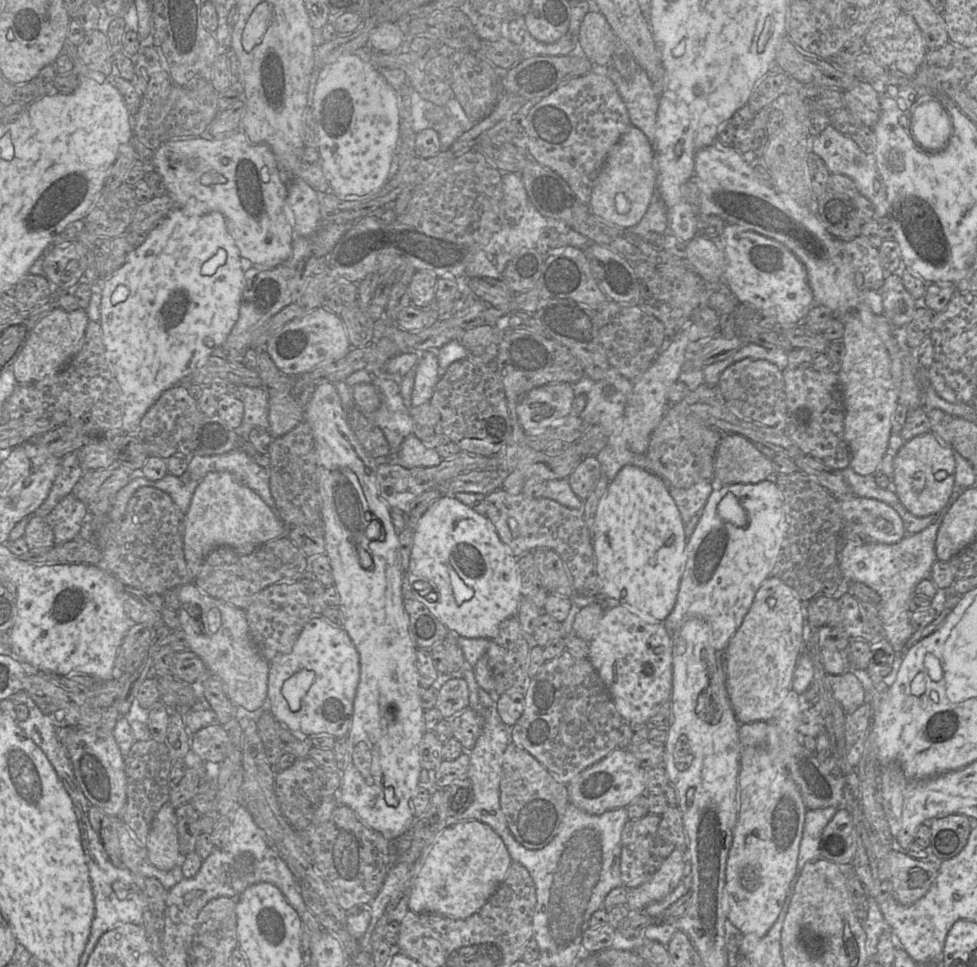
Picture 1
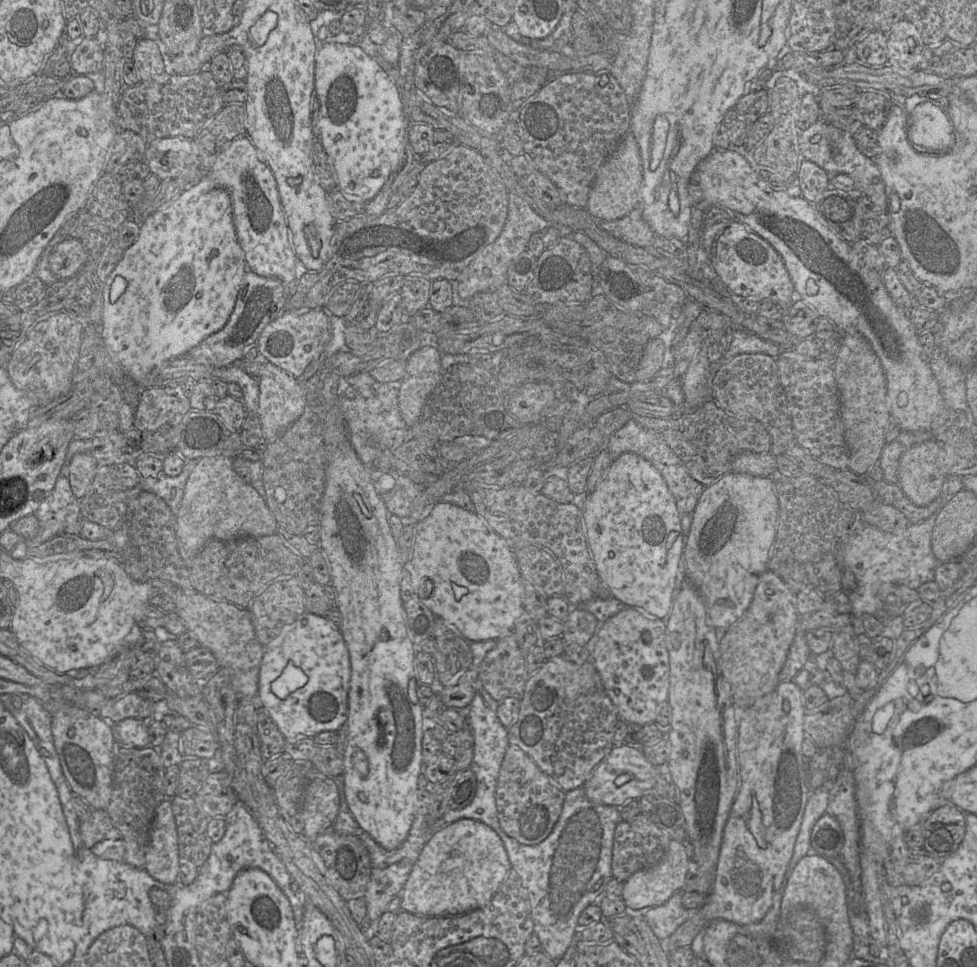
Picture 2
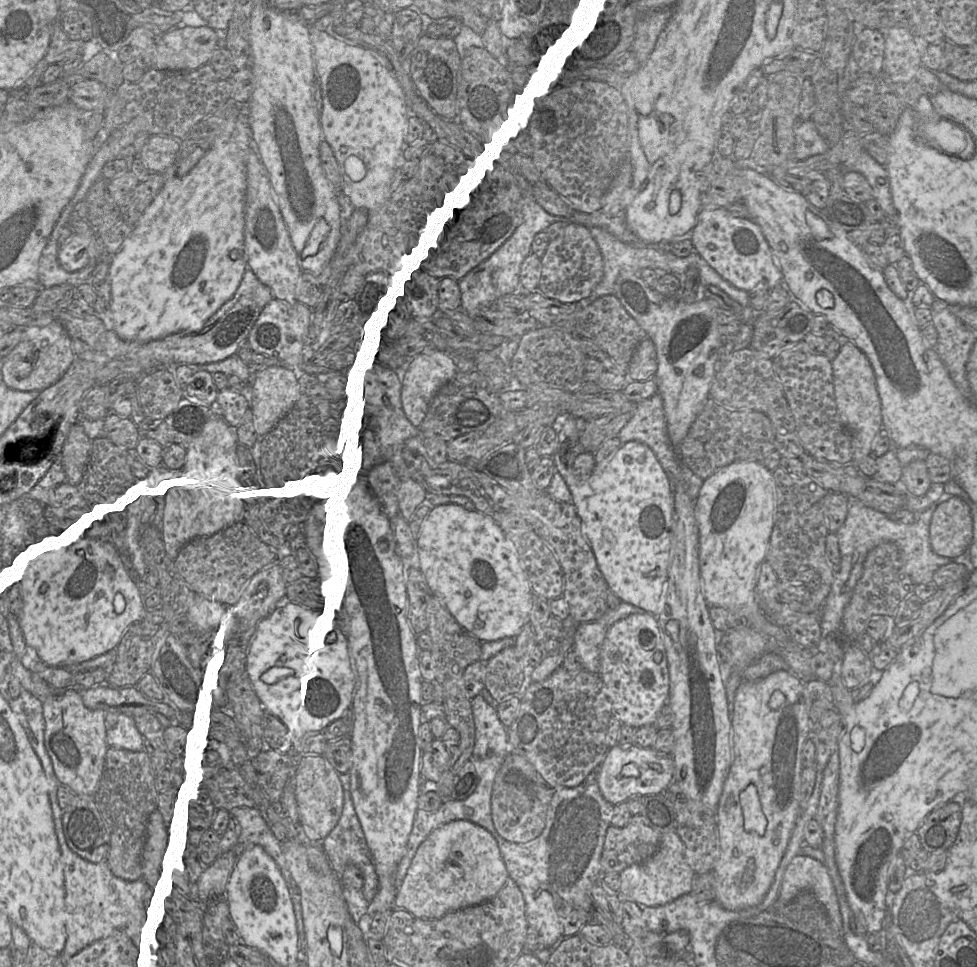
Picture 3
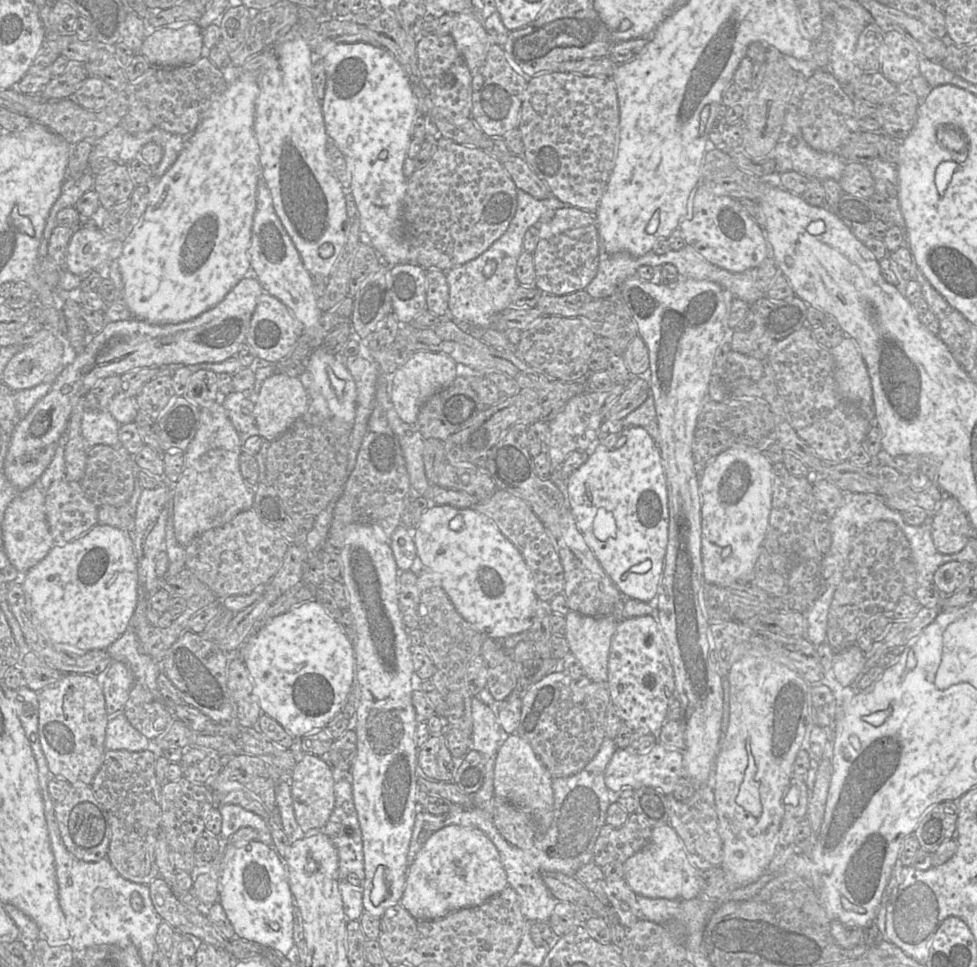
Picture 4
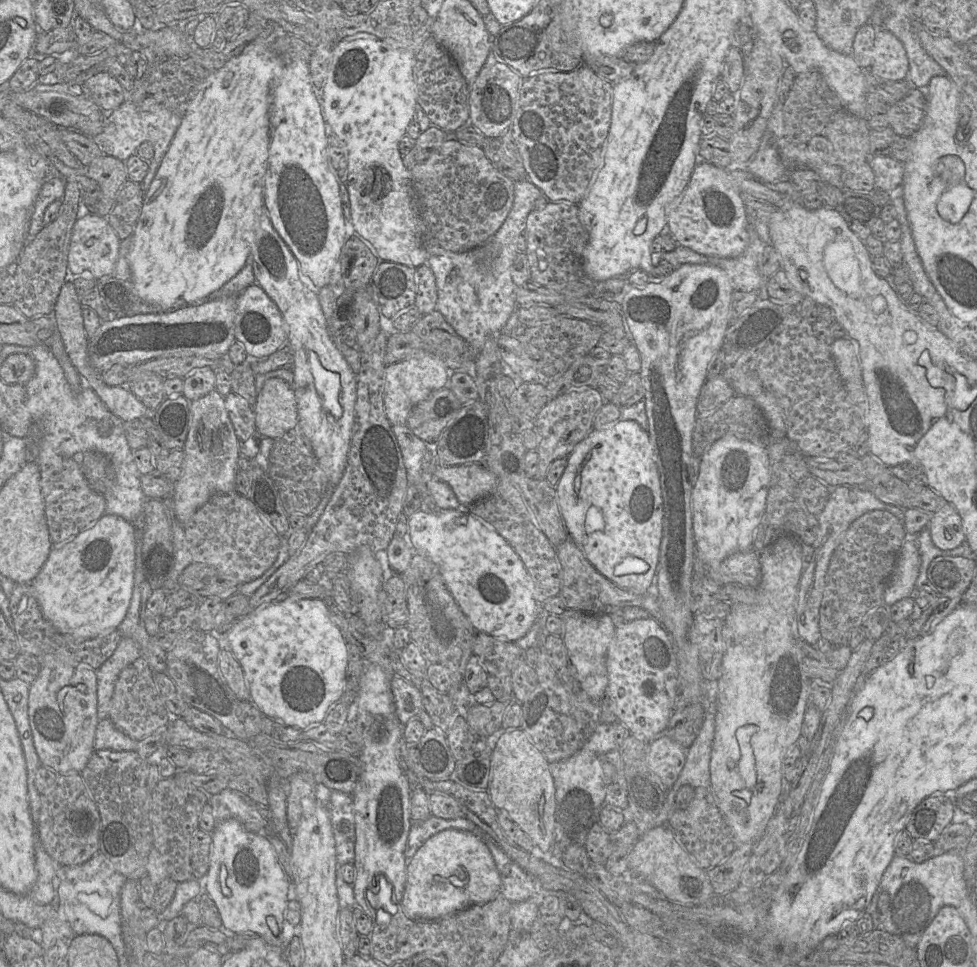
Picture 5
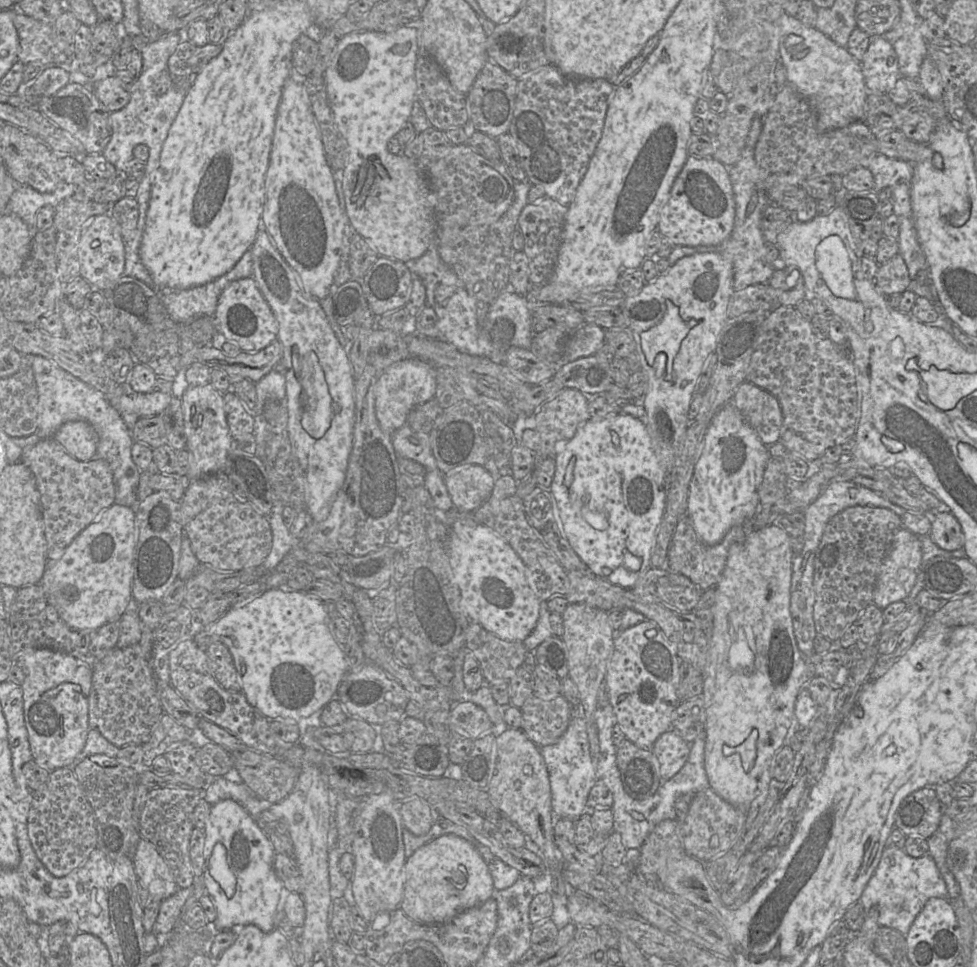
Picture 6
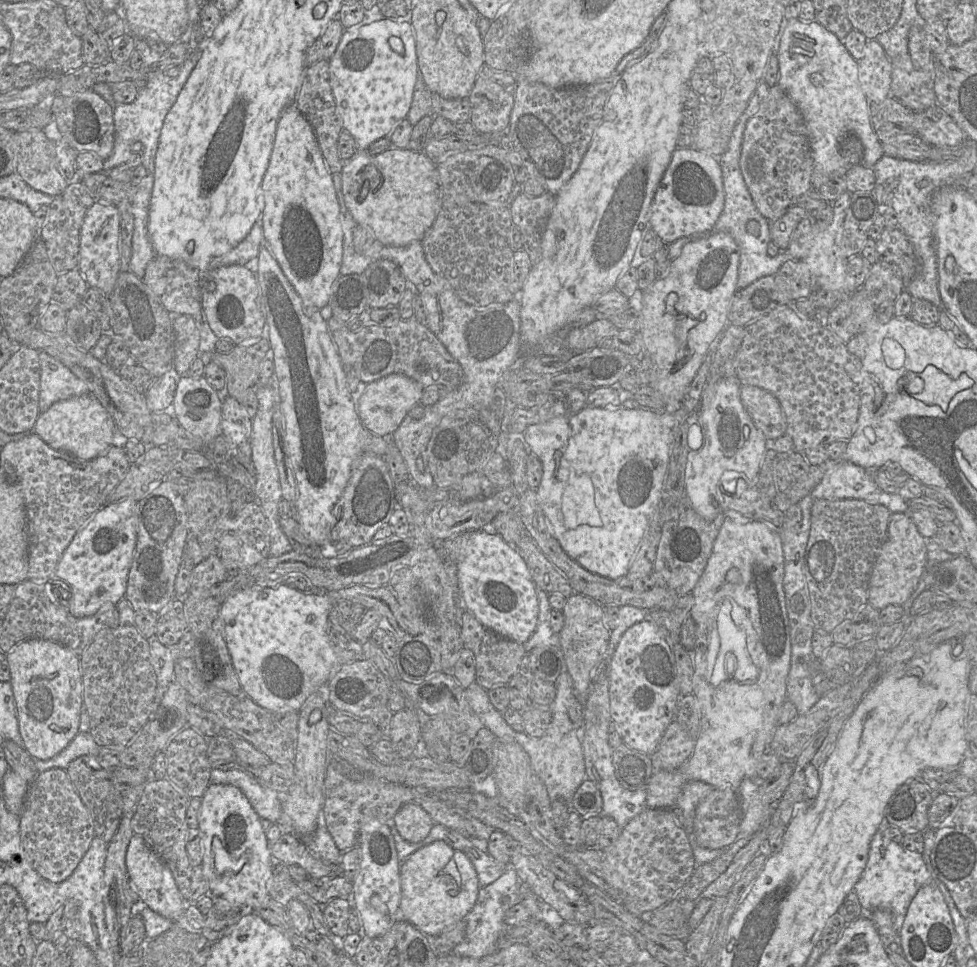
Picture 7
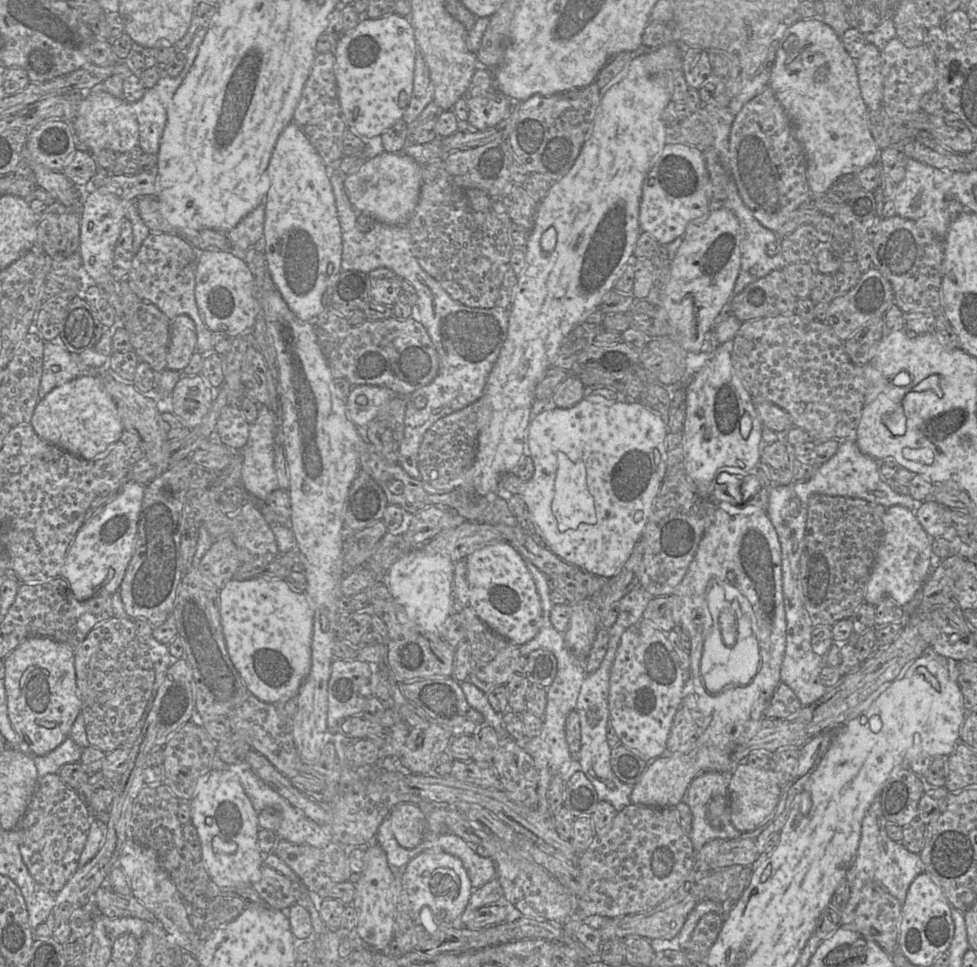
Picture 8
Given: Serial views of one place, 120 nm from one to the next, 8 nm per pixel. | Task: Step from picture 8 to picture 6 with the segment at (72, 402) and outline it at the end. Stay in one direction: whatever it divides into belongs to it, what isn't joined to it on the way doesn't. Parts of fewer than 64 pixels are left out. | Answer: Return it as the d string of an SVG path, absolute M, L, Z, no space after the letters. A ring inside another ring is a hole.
M69 421L64 423L56 431L52 439L79 461L91 460L96 455L96 434L93 428L84 421Z

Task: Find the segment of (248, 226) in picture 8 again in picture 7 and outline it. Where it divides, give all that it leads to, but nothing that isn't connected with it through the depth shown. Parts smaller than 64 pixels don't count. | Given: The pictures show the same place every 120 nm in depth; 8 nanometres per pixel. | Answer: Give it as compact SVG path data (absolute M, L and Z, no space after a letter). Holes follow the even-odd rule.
M258 220L252 226L248 235L233 249L224 255L211 259L208 264L208 274L211 270L226 265L246 265L251 259L257 257L261 248L263 230Z

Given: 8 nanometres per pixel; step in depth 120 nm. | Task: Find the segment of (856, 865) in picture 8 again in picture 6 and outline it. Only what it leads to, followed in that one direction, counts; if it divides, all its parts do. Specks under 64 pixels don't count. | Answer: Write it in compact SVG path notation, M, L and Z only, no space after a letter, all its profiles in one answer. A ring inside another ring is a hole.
M887 844L859 901L864 908L865 916L871 907L877 906L878 925L894 928L906 936L925 903L933 897L948 899L948 890L931 856L914 858L904 849Z

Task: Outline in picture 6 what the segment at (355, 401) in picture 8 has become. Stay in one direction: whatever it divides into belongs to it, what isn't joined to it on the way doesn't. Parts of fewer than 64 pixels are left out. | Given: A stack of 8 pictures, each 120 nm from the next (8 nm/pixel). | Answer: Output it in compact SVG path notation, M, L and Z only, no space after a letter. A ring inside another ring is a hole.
M414 357L399 361L381 372L374 387L375 412L381 429L392 435L401 428L415 406L434 399L437 384L435 366Z

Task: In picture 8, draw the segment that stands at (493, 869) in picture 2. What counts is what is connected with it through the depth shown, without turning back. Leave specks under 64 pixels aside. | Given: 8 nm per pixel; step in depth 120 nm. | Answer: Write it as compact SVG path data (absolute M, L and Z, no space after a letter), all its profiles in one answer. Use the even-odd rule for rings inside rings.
M426 850L412 858L402 869L402 885L412 910L412 921L422 907L428 907L442 924L458 924L474 890L462 861L441 850Z

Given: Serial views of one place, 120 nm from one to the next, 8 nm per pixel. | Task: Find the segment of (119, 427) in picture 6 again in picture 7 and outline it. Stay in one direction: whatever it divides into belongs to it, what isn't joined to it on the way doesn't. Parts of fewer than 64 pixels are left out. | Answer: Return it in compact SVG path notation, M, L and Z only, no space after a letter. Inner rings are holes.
M39 351L40 362L40 413L54 403L89 394L87 385L69 368L44 351Z

